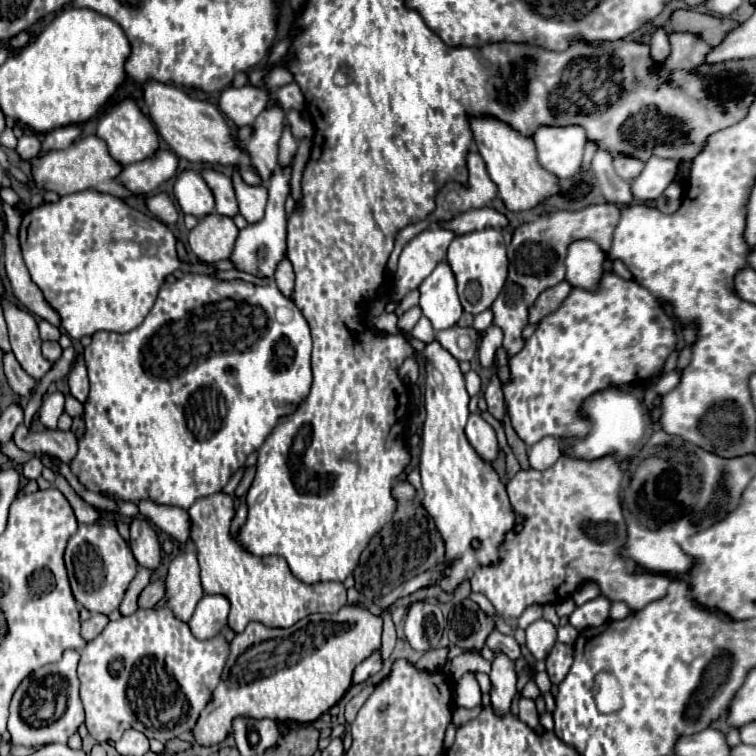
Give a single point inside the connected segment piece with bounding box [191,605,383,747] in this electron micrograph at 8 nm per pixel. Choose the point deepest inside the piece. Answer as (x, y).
(296, 674)

